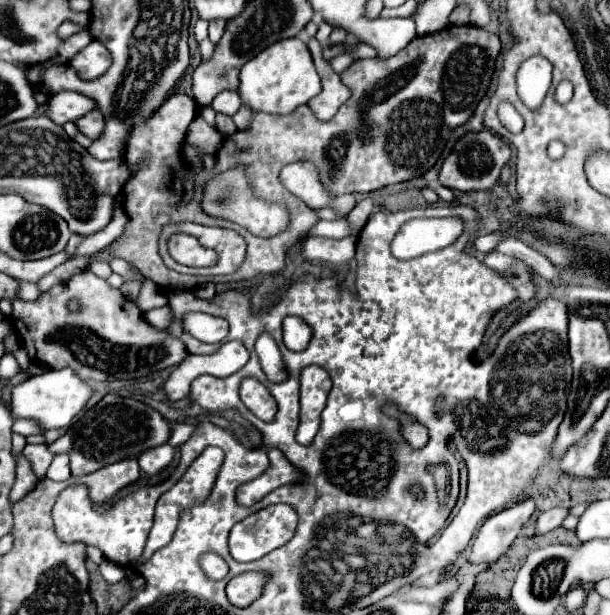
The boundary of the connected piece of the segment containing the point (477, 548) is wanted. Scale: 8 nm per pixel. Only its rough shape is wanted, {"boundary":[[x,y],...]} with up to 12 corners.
{"boundary":[[531,497],[491,515],[469,561],[495,563],[529,521]]}

